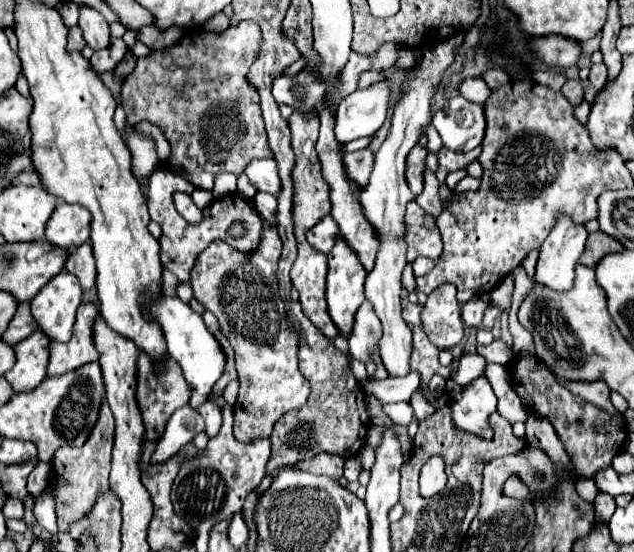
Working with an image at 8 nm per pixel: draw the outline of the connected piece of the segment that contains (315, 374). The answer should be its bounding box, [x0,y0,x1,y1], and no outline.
[267,299,371,475]

